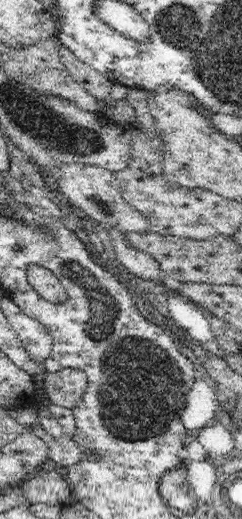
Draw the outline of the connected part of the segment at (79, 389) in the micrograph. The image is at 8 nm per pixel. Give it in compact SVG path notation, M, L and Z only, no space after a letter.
M65 367L54 373L46 373L44 396L54 405L73 410L88 391L88 376L80 368Z

